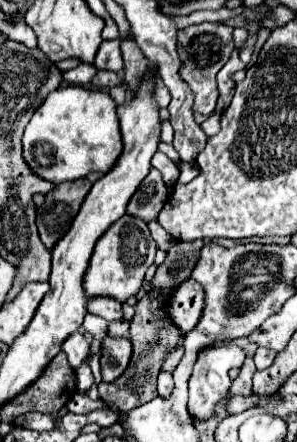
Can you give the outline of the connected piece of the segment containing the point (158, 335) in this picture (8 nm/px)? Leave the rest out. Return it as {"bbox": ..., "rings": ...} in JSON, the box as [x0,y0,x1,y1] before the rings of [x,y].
{"bbox":[99,298,181,412],"rings":[[[147,298],[139,300],[135,304],[135,316],[131,320],[131,336],[129,336],[129,340],[133,342],[131,364],[127,366],[127,370],[115,382],[111,382],[111,384],[101,382],[99,398],[117,406],[119,412],[129,412],[131,408],[137,408],[137,406],[153,400],[157,396],[159,368],[161,368],[167,352],[177,346],[179,338],[181,338],[181,334],[177,332],[177,328],[173,324],[167,324],[167,318],[163,318],[163,316],[159,318],[157,314],[153,314],[149,310],[149,300]]]}

